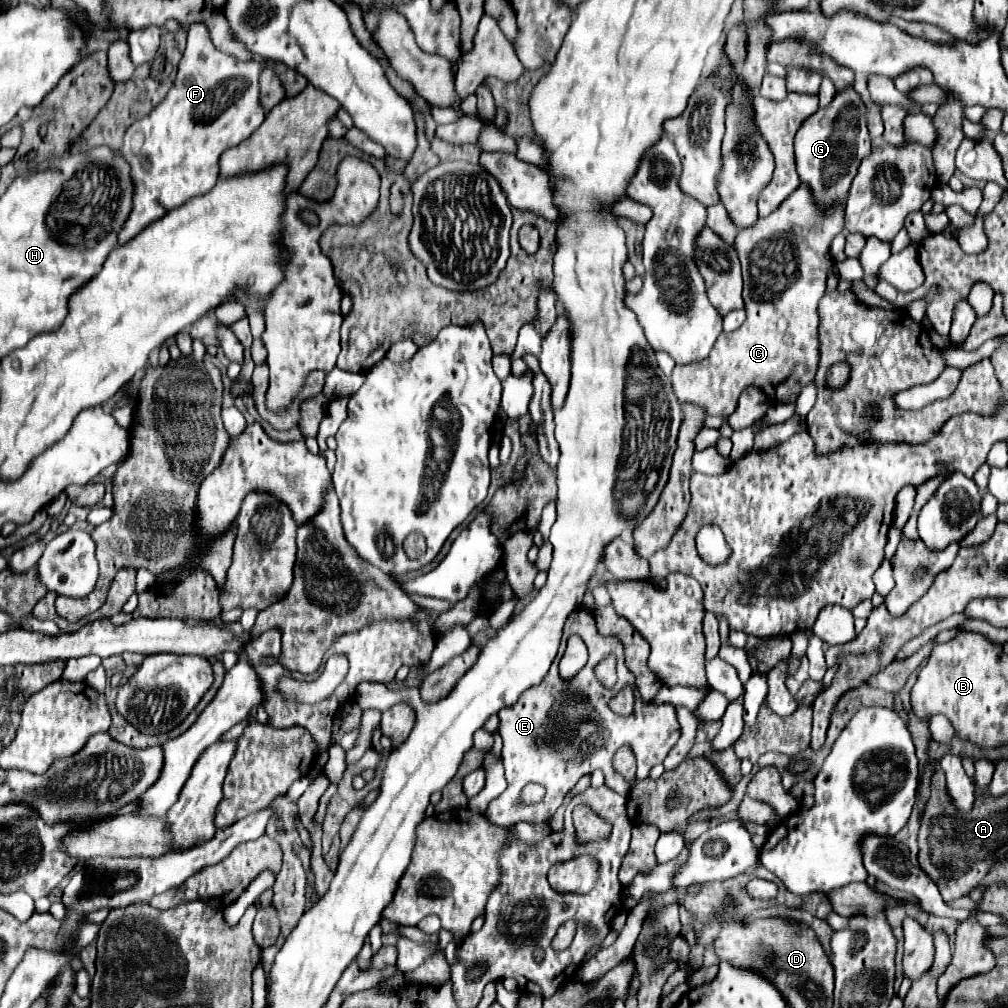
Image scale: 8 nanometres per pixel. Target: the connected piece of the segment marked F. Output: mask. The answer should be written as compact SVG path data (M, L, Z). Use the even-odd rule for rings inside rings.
M201 25L189 27L187 49L179 63L179 73L165 95L165 99L145 117L137 119L123 137L121 153L131 165L131 175L135 181L133 211L119 235L119 245L131 241L139 231L167 211L183 205L195 195L207 193L219 179L219 157L225 149L239 145L249 139L251 133L261 125L261 101L259 101L259 73L263 71L261 63L255 59L239 61L233 55L225 55L213 47L207 39L207 31Z

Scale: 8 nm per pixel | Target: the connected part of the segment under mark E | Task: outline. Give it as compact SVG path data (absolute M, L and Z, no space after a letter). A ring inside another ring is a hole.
M575 611L565 623L561 649L559 649L547 677L537 687L531 687L529 691L525 691L513 707L505 707L505 711L499 713L501 737L503 737L503 767L505 767L505 779L507 779L509 787L505 789L505 793L501 793L497 799L493 799L489 803L485 815L491 823L495 823L499 827L509 827L509 825L515 825L519 821L529 821L529 823L549 821L553 817L553 813L557 811L557 807L561 805L563 797L575 787L575 783L583 775L591 774L593 769L601 769L605 785L618 794L627 797L629 795L629 783L623 777L619 777L611 767L611 759L613 759L615 751L623 745L631 745L631 749L633 749L637 766L636 779L638 780L647 779L653 765L663 763L669 749L681 737L681 729L679 729L679 723L677 723L677 717L675 717L675 709L669 703L661 703L661 705L645 703L641 699L641 695L635 693L633 715L629 715L629 717L615 715L607 707L607 701L613 695L617 695L625 683L635 687L633 673L625 667L625 657L623 657L623 651L621 651L621 643L617 643L615 639L603 639L597 633L595 619L593 619L591 613ZM571 635L579 635L585 641L587 651L589 651L589 661L583 667L583 671L571 683L563 683L561 677L559 677L559 661L563 657L567 639ZM607 655L615 655L617 661L623 665L623 675L617 675L617 685L613 689L605 689L595 675L595 665L601 659L605 659ZM563 697L583 699L585 705L587 705L587 711L583 715L579 713L579 719L573 721L575 725L569 723ZM579 723L589 723L591 733L579 733ZM527 783L539 783L539 785L545 787L545 797L543 797L541 803L533 803L533 805L523 803L521 805L521 791ZM559 785L569 785L569 791L561 791Z

